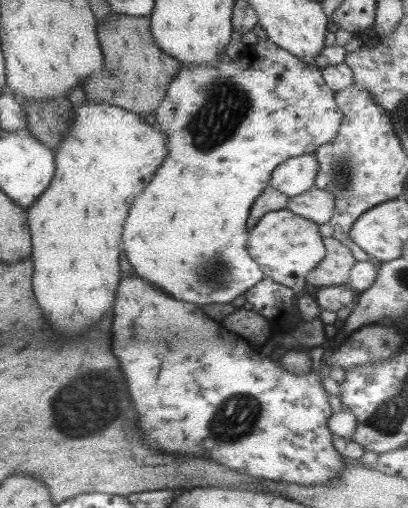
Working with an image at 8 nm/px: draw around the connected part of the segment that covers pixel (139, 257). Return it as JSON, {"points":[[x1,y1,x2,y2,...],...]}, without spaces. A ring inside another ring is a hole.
{"points":[[267,39,258,40,254,45,247,46,241,56,231,59,228,63,217,60,206,65,181,64,179,70,168,82,160,102,161,104,154,110,154,127,165,138,166,155,162,160,163,164,155,170,155,176,151,176,149,182,145,184,139,194,135,195,134,201,131,203,122,226,121,244,123,244,123,252,129,260,129,264,133,266,133,270,143,280,155,284,156,287,160,288,160,291,168,294,171,298,199,306,209,303,230,303,236,296,255,286,263,277,261,269,254,260,251,260,246,248,249,235,246,220,253,201,268,186,271,174,279,163,294,156,312,155,319,146,325,145,335,138,339,131,341,112,335,105,334,92,327,88,318,68,305,64,301,59,295,58,290,52,276,47]]}

